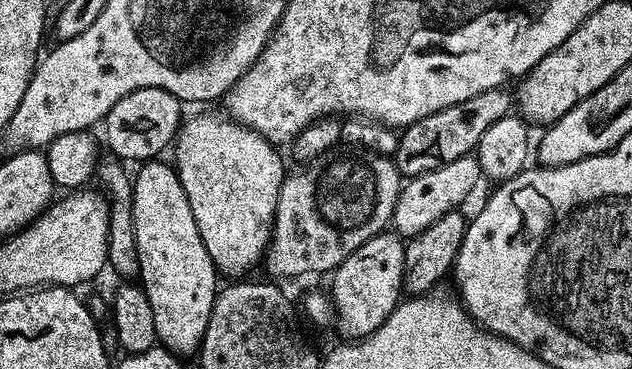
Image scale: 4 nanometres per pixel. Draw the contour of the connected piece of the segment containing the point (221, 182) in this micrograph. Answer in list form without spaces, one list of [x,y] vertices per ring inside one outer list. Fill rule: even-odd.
[[[197,115],[194,119],[186,118],[181,123],[175,136],[175,148],[177,147],[177,163],[175,162],[176,177],[183,185],[183,193],[187,193],[187,201],[191,205],[191,213],[195,213],[195,225],[199,225],[199,237],[203,237],[203,245],[207,245],[207,253],[211,261],[216,265],[218,272],[222,276],[233,275],[229,277],[241,277],[244,271],[249,270],[257,261],[262,260],[266,247],[269,244],[273,233],[273,221],[276,215],[277,201],[280,197],[281,183],[287,178],[285,167],[281,164],[281,155],[276,146],[269,140],[263,138],[257,131],[249,127],[242,127],[240,123],[229,117],[216,119],[213,115]]]

